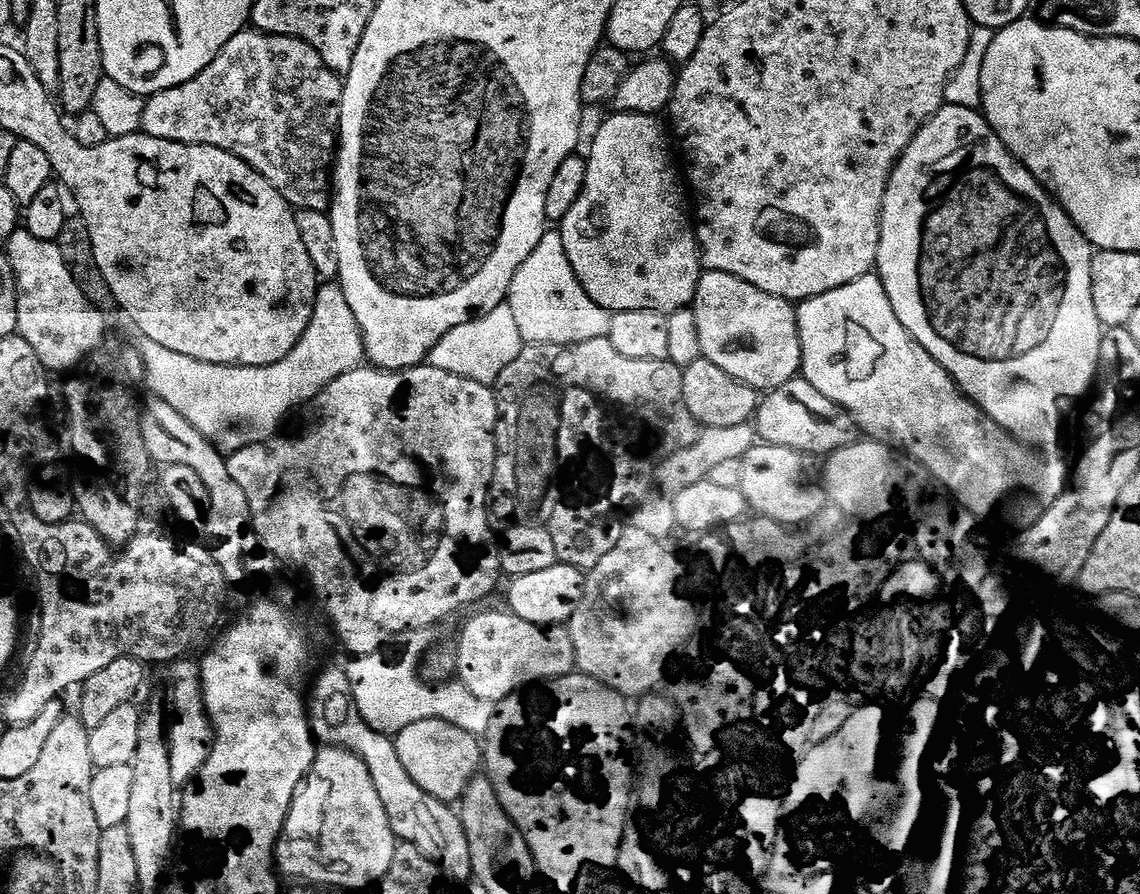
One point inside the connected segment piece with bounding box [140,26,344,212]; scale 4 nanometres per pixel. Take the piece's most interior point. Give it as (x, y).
(271, 100)

